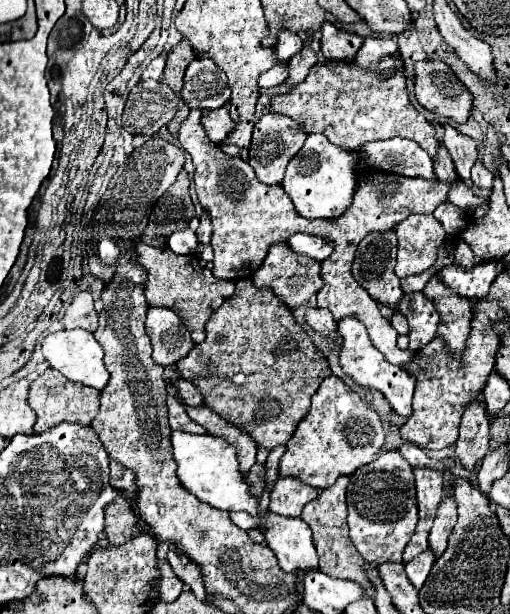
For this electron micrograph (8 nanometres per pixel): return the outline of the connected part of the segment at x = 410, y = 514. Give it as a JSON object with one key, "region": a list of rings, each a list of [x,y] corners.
{"region":[[[398,450],[380,452],[380,456],[356,470],[348,486],[348,528],[350,540],[366,562],[376,566],[384,562],[402,562],[404,548],[416,530],[418,500],[412,466]]]}

